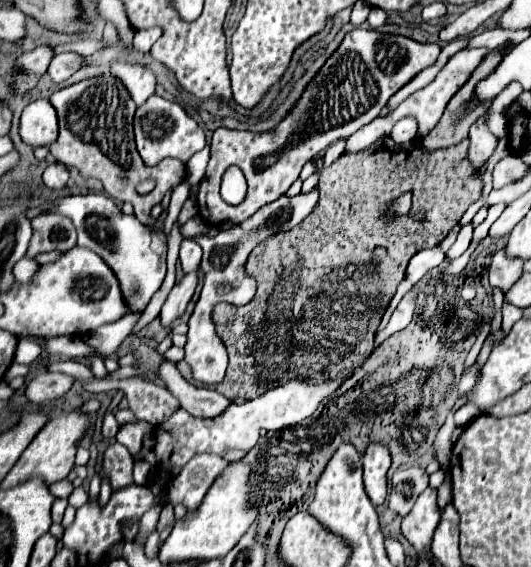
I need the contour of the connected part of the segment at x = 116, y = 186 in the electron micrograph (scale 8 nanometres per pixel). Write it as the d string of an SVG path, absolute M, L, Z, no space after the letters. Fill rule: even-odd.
M107 72L57 90L49 102L59 118L59 138L49 148L53 158L65 166L77 166L85 178L101 180L111 198L133 204L137 220L153 228L155 218L151 218L151 208L163 200L171 186L185 178L185 164L181 168L181 162L175 158L167 158L153 168L143 164L133 138L133 116L137 106L127 88L123 88L123 82ZM149 178L157 182L155 190L147 196L137 196L135 186Z

